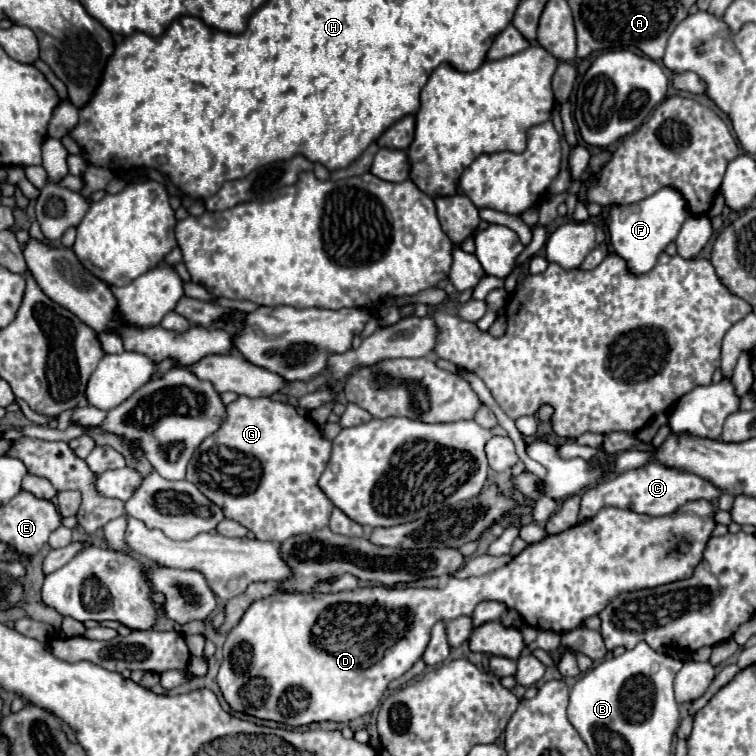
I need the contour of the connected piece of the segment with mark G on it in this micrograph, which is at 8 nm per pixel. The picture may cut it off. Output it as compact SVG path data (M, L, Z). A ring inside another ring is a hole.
M240 396L226 406L228 416L218 432L208 436L188 462L186 478L224 510L224 516L240 522L256 534L258 540L272 540L276 544L296 534L308 534L316 528L328 526L334 504L320 490L318 478L330 460L330 440L322 436L318 426L300 416L294 406L270 398Z

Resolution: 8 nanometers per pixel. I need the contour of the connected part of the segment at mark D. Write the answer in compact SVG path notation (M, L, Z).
M708 500L686 502L676 512L660 518L636 514L632 510L602 508L596 518L592 516L560 534L546 536L544 540L526 546L504 568L484 576L450 576L444 588L370 586L352 592L274 594L260 598L226 636L224 660L216 676L216 680L220 680L220 692L232 710L260 720L272 720L286 726L306 726L324 720L350 722L370 714L378 706L388 684L422 658L430 642L430 630L436 622L470 616L476 604L494 600L506 604L506 608L518 610L522 620L536 630L564 634L582 628L586 618L598 616L604 610L604 604L610 604L620 592L656 588L692 576L716 526L714 514L716 508Z

